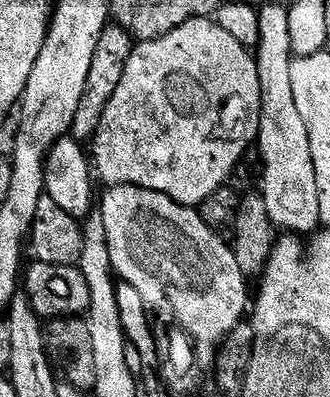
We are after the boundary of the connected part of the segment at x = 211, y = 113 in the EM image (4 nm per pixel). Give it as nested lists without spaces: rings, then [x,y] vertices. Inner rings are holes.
[[[196,17],[185,21],[183,25],[177,29],[173,29],[169,33],[165,33],[161,37],[156,39],[149,39],[140,42],[138,46],[134,48],[129,57],[129,65],[125,65],[125,73],[121,73],[121,85],[117,85],[117,93],[113,93],[113,97],[109,101],[109,105],[105,105],[105,113],[101,117],[101,125],[97,129],[95,138],[93,140],[93,146],[95,146],[95,155],[93,151],[93,171],[96,176],[99,175],[104,179],[104,184],[114,185],[117,183],[128,183],[129,185],[137,185],[138,187],[144,187],[145,189],[153,189],[154,191],[160,191],[169,196],[173,201],[177,201],[181,205],[186,207],[198,208],[200,203],[205,201],[205,197],[209,197],[209,193],[213,193],[217,188],[224,186],[232,178],[235,166],[244,158],[243,155],[247,150],[252,150],[253,144],[259,138],[259,118],[261,117],[261,77],[257,73],[257,65],[255,64],[255,56],[245,45],[241,45],[241,41],[236,41],[229,33],[225,33],[225,29],[221,29],[221,25],[215,23],[214,18],[211,17]]]

